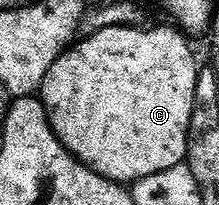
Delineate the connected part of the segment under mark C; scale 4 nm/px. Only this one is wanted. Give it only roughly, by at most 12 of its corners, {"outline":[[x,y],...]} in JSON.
{"outline":[[119,23],[40,85],[54,135],[125,187],[185,164],[200,69]]}

